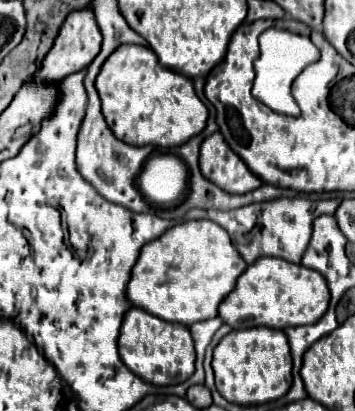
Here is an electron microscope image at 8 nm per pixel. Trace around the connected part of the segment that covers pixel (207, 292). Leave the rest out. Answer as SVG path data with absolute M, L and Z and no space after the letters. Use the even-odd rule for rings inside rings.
M186 221L170 227L164 235L142 247L140 257L132 267L126 297L132 307L140 307L164 321L190 327L192 323L218 315L220 301L232 291L244 267L244 259L236 255L228 233L220 225L212 221ZM184 269L188 269L186 275L178 275Z

